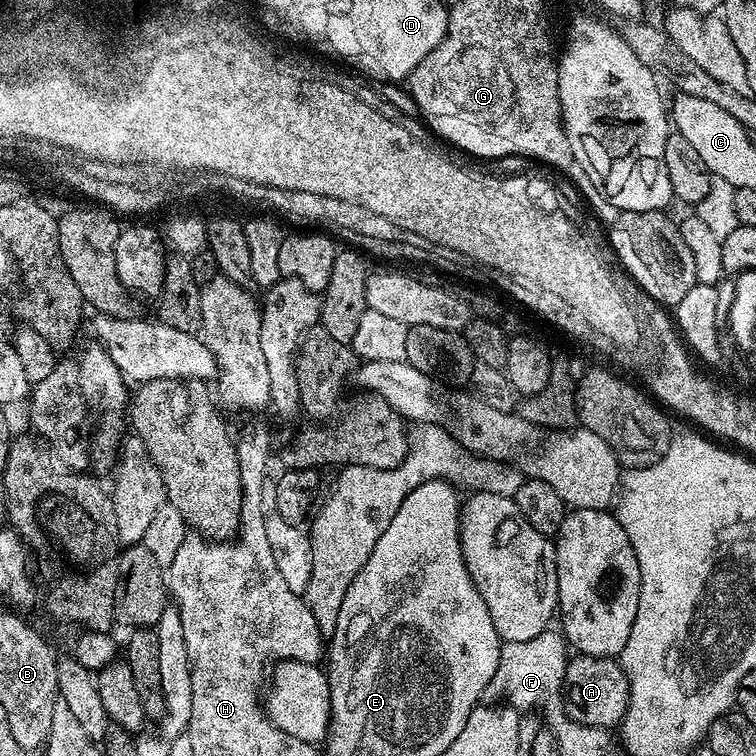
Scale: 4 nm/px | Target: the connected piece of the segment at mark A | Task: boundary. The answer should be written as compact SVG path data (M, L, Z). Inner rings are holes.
M576 654L571 657L564 675L564 711L574 722L591 728L612 730L624 719L630 702L630 682L619 659L611 656L586 656Z

